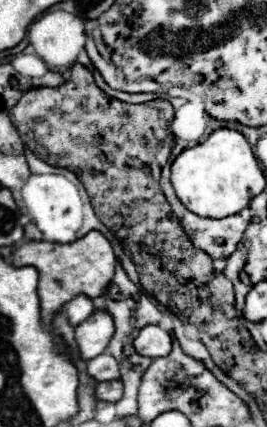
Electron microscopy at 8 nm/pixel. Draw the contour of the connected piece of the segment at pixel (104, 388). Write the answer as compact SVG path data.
M104 381L96 387L96 399L116 403L122 399L122 381Z

